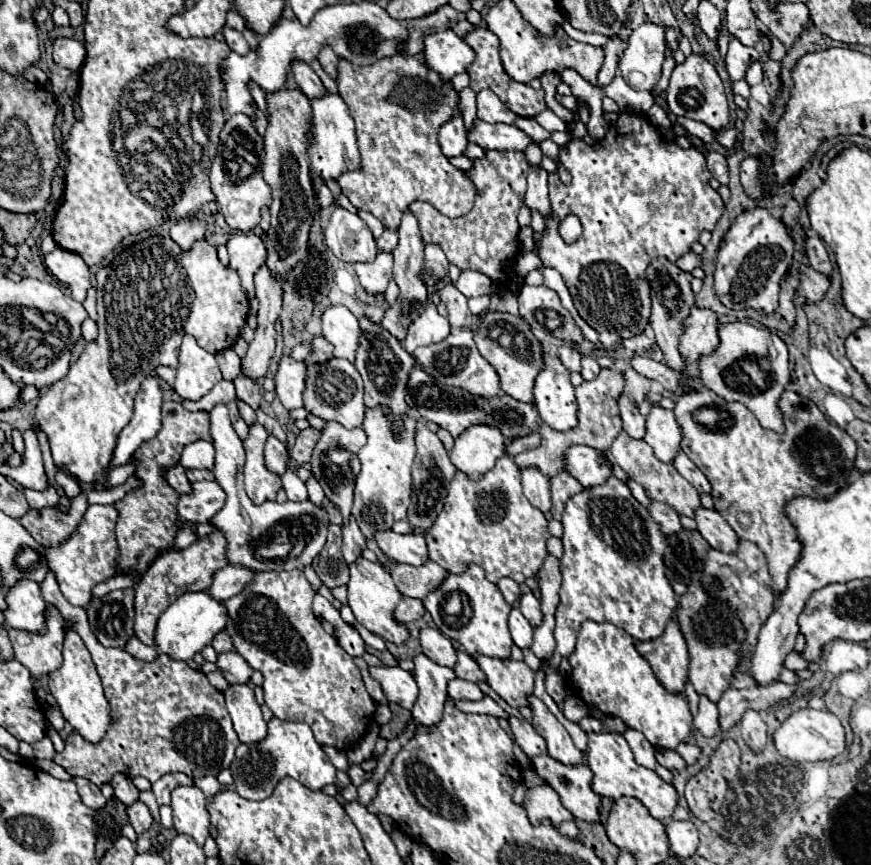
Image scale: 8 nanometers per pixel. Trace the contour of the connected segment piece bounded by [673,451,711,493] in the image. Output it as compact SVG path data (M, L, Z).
M683 451L677 455L677 459L673 461L673 465L677 467L677 471L679 471L699 493L709 493L709 491L711 491L711 485L709 485L707 477L699 471L699 467L697 467L693 461L689 461L689 457L687 457Z

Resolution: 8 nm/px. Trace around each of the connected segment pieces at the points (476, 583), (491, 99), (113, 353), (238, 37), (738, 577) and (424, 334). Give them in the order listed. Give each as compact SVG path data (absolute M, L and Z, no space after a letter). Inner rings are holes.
M469 565L467 573L463 575L449 573L443 585L437 591L429 593L423 603L425 609L431 613L435 625L441 629L441 633L461 643L471 657L489 655L489 657L507 659L511 655L513 639L507 629L507 617L511 605L505 601L499 587L487 581L485 571L481 567Z
M491 89L477 93L477 109L477 117L485 123L515 123L517 119L517 115L509 111Z
M149 237L125 249L109 267L99 269L97 311L97 339L87 343L85 351L71 365L65 379L59 379L39 395L37 421L49 435L53 463L69 477L81 483L91 483L97 491L107 491L109 487L101 485L107 477L105 467L109 467L109 459L113 459L117 435L133 417L133 401L141 381L157 365L171 369L177 367L177 355L185 335L193 335L209 353L229 349L247 321L249 299L237 279L237 271L225 267L217 257L217 249L207 241L197 241L189 251L181 251L169 237Z
M225 27L225 29L223 29L223 35L225 35L227 45L229 45L229 47L231 47L235 53L239 53L239 55L247 55L247 53L251 51L249 43L245 41L245 37L243 37L239 31Z
M741 541L739 551L733 555L711 549L705 559L703 579L705 579L703 587L713 597L727 601L729 607L733 611L737 611L737 617L741 619L741 623L747 629L747 643L755 645L757 635L759 635L765 619L769 617L769 613L773 609L773 601L775 601L773 583L771 583L771 575L767 571L767 559L765 559L763 551L751 541Z
M427 303L419 319L411 323L407 339L403 341L403 347L405 351L413 353L417 347L439 343L447 335L449 335L449 321L437 313L433 303Z

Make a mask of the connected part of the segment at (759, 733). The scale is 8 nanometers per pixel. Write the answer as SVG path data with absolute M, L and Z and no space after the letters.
M749 709L741 719L741 737L755 753L767 747L767 725L761 721L759 713Z

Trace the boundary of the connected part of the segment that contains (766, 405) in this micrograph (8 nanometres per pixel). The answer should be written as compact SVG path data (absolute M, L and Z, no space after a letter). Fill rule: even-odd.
M743 321L721 325L719 327L719 339L721 339L719 347L711 355L703 355L699 359L699 373L701 373L703 385L707 389L715 391L725 401L743 403L747 409L751 409L757 415L759 423L765 429L773 429L777 433L785 431L783 415L781 415L781 409L777 407L777 399L781 399L781 391L785 391L785 387L791 383L787 343L779 335L771 333L769 329L757 327L751 323L743 323ZM753 361L759 363L761 369L767 371L767 389L759 389L751 381L751 377L745 373L747 363L753 363Z

